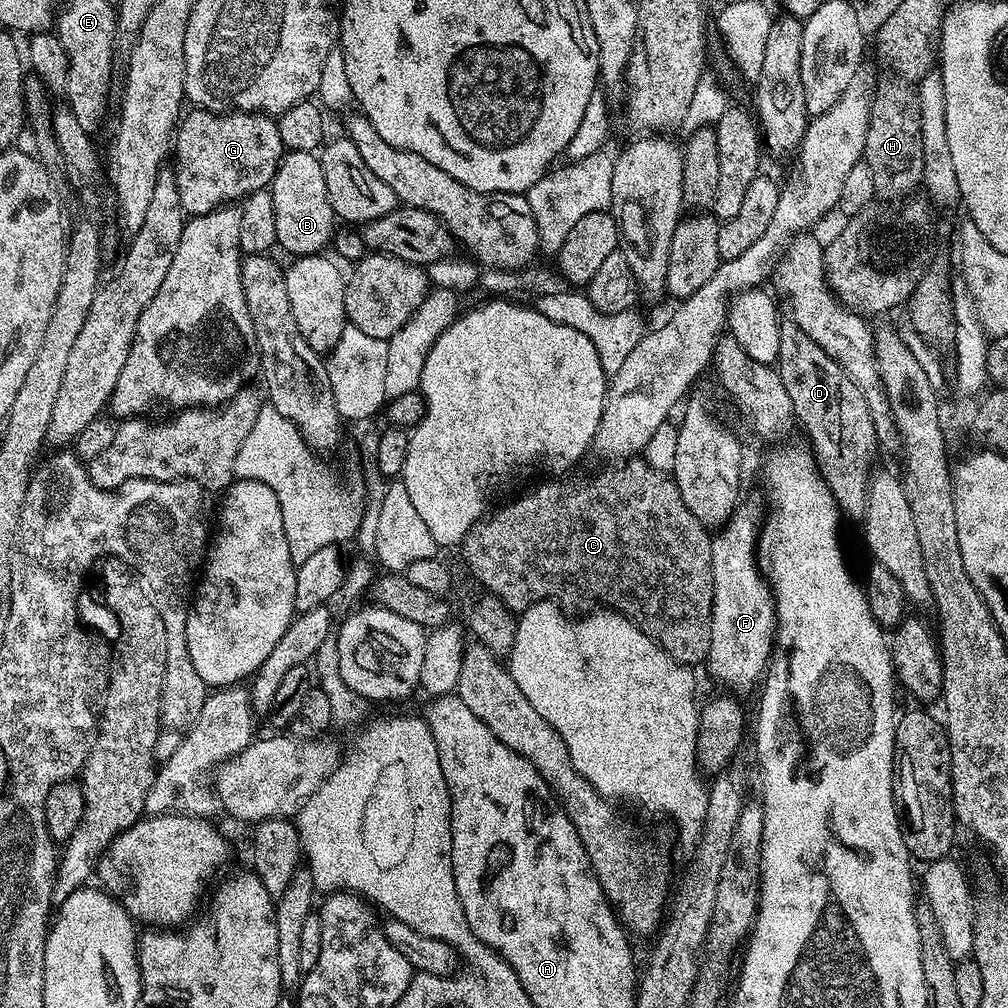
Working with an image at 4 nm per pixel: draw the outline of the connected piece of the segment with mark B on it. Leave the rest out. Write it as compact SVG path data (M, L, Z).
M285 151L270 185L274 198L274 230L276 243L293 252L293 257L314 256L331 245L338 228L338 217L332 211L326 194L326 178L322 178L319 159L310 152Z

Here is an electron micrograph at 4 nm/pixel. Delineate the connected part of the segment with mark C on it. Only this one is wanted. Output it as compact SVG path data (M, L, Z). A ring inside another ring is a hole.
M628 458L617 468L608 468L605 472L597 474L593 480L585 482L581 488L568 492L564 496L564 488L560 484L540 484L533 492L517 498L513 504L504 504L500 509L489 511L483 518L477 520L472 529L464 535L462 549L464 548L464 560L472 571L472 576L480 580L479 587L487 590L491 595L497 596L505 607L513 614L519 614L538 600L560 598L567 588L580 587L588 596L601 600L601 605L609 609L623 613L629 620L645 632L651 640L663 648L670 658L685 666L696 666L708 655L710 646L710 622L712 621L712 607L714 606L714 574L712 573L712 536L709 529L705 528L698 518L686 508L686 502L682 502L682 494L678 494L678 486L667 471L660 471L650 466L643 458Z

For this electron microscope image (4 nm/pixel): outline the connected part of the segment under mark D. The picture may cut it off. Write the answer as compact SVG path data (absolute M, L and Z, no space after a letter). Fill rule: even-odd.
M791 318L780 325L778 371L782 385L790 394L795 419L804 423L807 443L816 458L830 494L834 494L841 513L856 522L863 521L868 501L868 481L874 475L872 455L878 449L874 418L862 390L844 373L842 366L818 346Z

